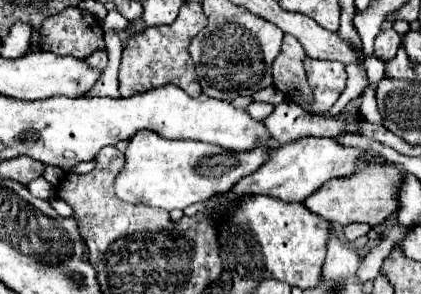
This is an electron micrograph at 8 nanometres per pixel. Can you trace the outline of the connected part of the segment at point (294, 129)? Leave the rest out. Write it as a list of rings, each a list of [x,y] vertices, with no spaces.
[[[292,101],[278,103],[272,115],[266,117],[262,123],[270,131],[270,137],[276,139],[280,145],[308,135],[338,137],[344,135],[344,125],[346,125],[342,115],[328,117],[328,119],[320,115],[310,115],[308,111],[304,111],[300,105]]]

